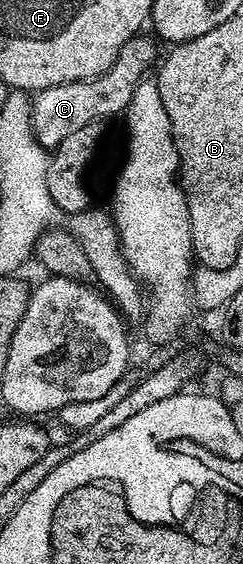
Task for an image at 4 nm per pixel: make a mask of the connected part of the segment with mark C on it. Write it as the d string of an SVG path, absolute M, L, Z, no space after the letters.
M134 35L130 38L130 42L126 42L126 46L122 46L114 66L110 66L108 72L89 80L43 88L41 92L31 97L32 133L36 135L36 141L44 149L54 150L64 138L76 133L87 123L108 122L111 116L116 116L119 112L120 115L127 113L128 103L134 98L134 90L153 71L158 60L157 41L151 35L148 35L149 37L144 35Z

